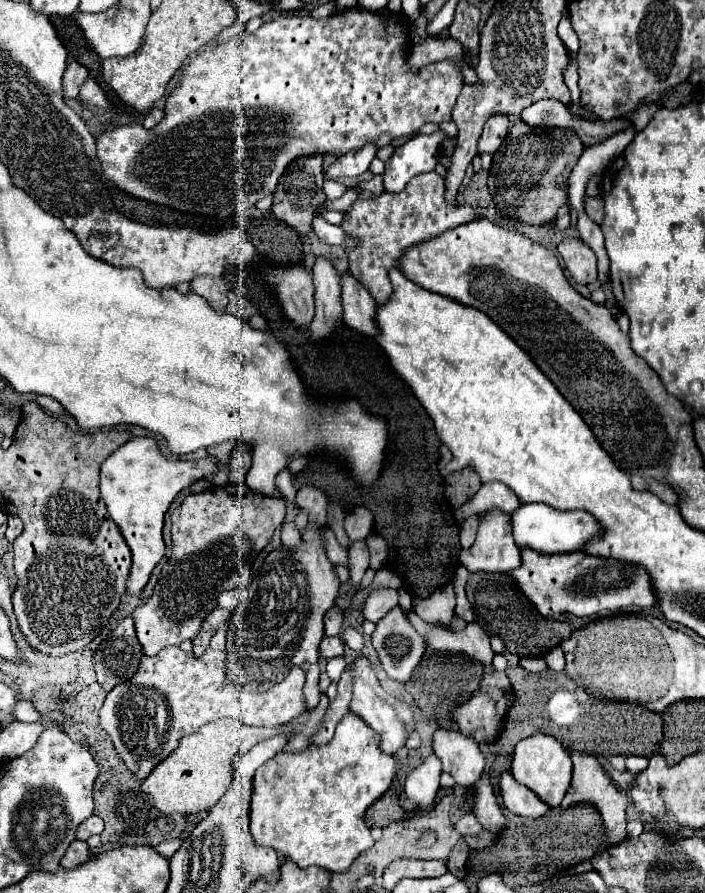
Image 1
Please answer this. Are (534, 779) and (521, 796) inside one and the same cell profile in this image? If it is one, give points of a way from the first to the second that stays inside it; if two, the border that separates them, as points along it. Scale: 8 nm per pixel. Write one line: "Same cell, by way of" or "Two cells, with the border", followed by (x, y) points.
Two cells, with the border (510, 771), (518, 784), (528, 787), (535, 795), (539, 796), (541, 801), (544, 801), (552, 808)

